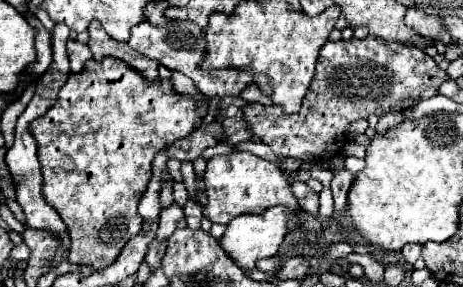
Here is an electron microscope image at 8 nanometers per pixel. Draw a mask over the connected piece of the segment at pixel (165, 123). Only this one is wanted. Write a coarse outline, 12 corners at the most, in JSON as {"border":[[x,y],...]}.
{"border":[[114,57],[30,123],[70,263],[142,233],[154,155],[206,105]]}

